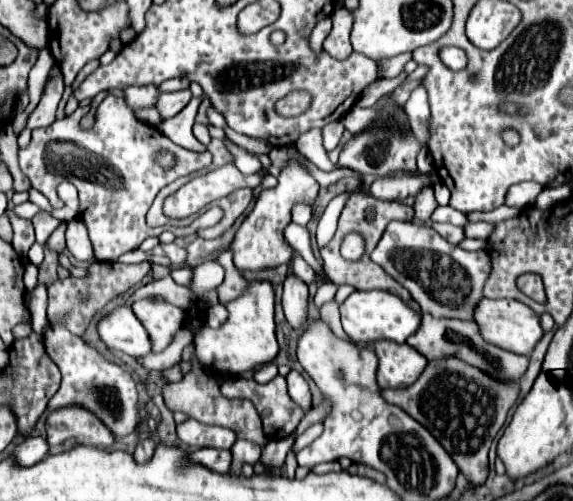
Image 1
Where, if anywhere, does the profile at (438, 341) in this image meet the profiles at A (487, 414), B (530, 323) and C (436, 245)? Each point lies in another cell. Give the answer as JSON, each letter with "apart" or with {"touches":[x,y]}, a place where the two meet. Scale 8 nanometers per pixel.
{"A":{"touches":[475,367]},"B":{"touches":[496,344]},"C":{"touches":[446,318]}}

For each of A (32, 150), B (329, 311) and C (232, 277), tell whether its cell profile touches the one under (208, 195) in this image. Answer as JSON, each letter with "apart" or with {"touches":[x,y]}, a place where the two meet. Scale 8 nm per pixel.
{"A":{"touches":[197,173]},"B":"apart","C":"apart"}

